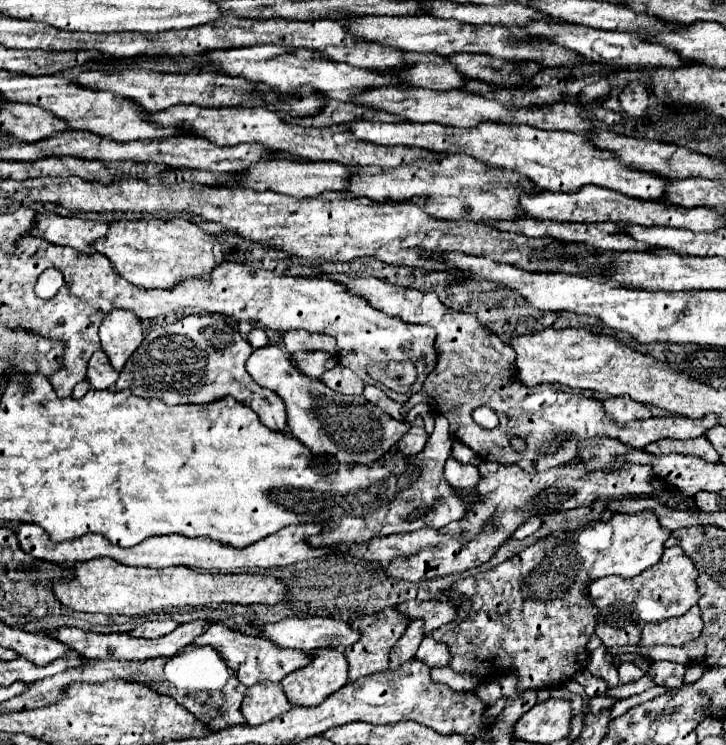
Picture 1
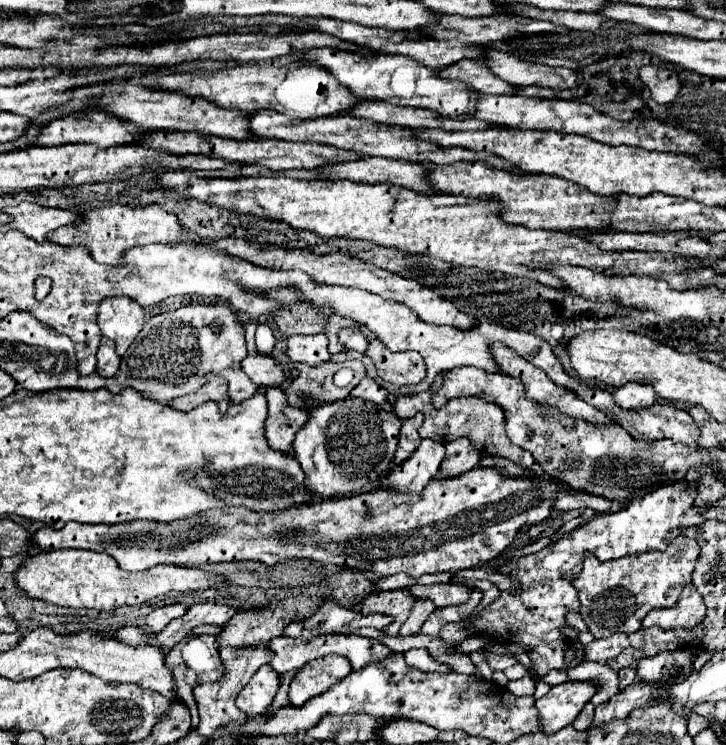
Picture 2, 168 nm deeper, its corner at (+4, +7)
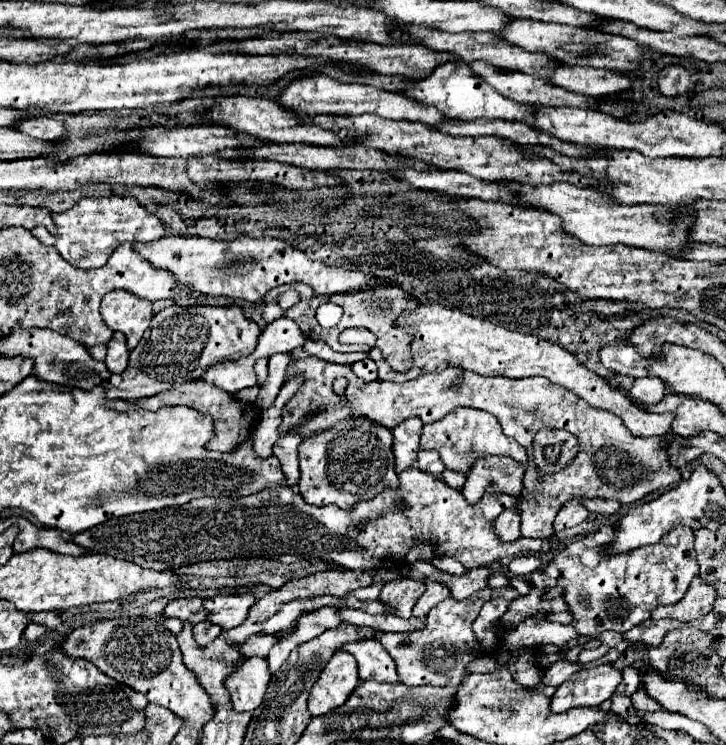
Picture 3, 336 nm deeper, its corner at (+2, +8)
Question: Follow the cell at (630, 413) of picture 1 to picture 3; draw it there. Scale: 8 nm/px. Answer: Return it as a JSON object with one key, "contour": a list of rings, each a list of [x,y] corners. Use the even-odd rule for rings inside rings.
{"contour":[[[642,377],[636,379],[632,389],[630,389],[630,397],[636,401],[642,401],[646,405],[654,405],[658,403],[666,393],[664,393],[664,383],[658,377]]]}

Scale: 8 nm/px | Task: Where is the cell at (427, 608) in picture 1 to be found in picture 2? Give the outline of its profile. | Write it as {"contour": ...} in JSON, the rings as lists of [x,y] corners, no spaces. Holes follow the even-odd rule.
{"contour":[[[434,584],[434,586],[410,586],[408,592],[414,598],[432,600],[436,608],[442,608],[442,606],[454,606],[466,602],[472,590],[460,584]]]}

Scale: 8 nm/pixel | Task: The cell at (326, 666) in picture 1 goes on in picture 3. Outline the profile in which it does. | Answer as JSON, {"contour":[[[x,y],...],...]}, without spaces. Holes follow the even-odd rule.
{"contour":[[[336,651],[334,659],[330,659],[330,663],[326,665],[326,671],[322,671],[322,677],[312,687],[308,711],[312,713],[312,717],[318,717],[342,707],[342,703],[346,703],[358,683],[360,677],[354,655]]]}

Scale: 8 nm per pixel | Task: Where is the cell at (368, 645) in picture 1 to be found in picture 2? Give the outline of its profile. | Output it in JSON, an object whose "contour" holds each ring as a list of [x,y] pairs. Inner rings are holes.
{"contour":[[[392,590],[392,592],[374,592],[368,594],[362,604],[360,604],[360,612],[368,614],[368,612],[380,612],[390,616],[394,622],[386,628],[382,628],[384,636],[396,636],[398,628],[406,622],[412,606],[414,606],[414,596],[408,596],[406,590]]]}

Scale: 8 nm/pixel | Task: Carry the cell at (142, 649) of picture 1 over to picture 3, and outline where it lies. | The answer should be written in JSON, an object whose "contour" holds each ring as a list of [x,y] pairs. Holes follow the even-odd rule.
{"contour":[[[216,595],[204,601],[204,607],[208,609],[208,619],[214,625],[220,625],[224,631],[238,627],[246,621],[250,607],[254,605],[256,597],[246,595]]]}

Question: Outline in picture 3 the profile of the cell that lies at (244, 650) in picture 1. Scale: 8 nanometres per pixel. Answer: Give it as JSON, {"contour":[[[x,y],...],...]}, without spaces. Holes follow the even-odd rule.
{"contour":[[[378,639],[358,641],[358,643],[346,643],[346,647],[340,647],[348,653],[352,653],[358,661],[358,671],[362,675],[362,681],[374,679],[378,683],[396,683],[396,663],[390,659],[388,651],[378,643]]]}

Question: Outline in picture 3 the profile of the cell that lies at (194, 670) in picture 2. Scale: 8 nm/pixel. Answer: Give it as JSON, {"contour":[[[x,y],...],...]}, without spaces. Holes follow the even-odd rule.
{"contour":[[[200,621],[194,625],[194,639],[200,643],[200,645],[206,645],[210,641],[214,641],[218,635],[222,633],[222,629],[210,621]]]}

